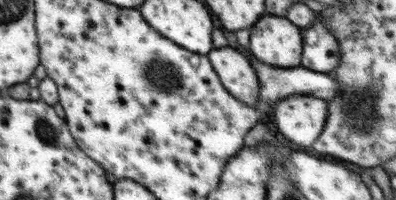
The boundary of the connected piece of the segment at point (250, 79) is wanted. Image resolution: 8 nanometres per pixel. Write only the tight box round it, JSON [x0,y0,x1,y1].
[208,47,259,108]

